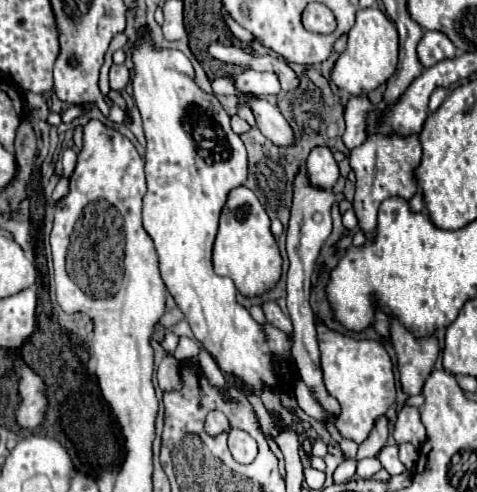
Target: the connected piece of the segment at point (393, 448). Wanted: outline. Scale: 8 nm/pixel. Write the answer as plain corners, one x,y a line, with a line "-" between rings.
385,445
385,447
381,449
381,453
379,453
379,459
381,459
383,467
385,467
391,475
393,475
393,471
395,471
395,473
403,473
403,471
405,471
405,467
401,467
401,465
393,467
393,463
399,463
399,459
397,459
397,445

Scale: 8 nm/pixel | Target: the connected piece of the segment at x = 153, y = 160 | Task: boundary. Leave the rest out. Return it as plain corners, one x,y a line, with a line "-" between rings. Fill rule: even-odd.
141,39
133,53
133,61
133,99
141,113
147,139
143,227
155,243
161,279
177,307
187,317
195,339
215,357
223,371
235,373
251,389
263,385
269,389
287,389
291,387
291,369
285,361
291,345
287,335
269,323
261,327
251,313
237,303
233,281
217,275
211,261
219,215
227,195
247,181
245,145
241,137
231,131
229,115
221,103
193,83
191,61
181,51
153,49
-
191,107
209,113
211,121
223,129
225,141
229,143
229,155
225,161
209,161
199,155
193,133
187,129
189,123
195,123
195,117
189,117

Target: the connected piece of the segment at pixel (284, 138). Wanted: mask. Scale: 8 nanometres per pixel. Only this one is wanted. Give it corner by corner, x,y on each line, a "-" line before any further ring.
245,95
249,101
249,107
255,113
257,119
257,127
259,131
277,147
293,147
295,145
295,133
291,129
291,125
285,121
285,117
279,113
279,109
275,105
271,105
269,101
263,99
255,99
251,95

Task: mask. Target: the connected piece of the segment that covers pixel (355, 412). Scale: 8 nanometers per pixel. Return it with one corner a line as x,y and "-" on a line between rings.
317,321
317,339
319,339
319,349
321,349
323,385
325,385
327,393
329,393
331,397
335,397
335,399
339,401
339,405
341,405
341,411
339,411
337,415
329,415
325,409
323,409
323,413
327,415
327,421
337,427
337,431
341,433
341,437
351,439
351,441
355,441
357,445
361,445
361,443
369,437
369,433
371,433
371,429
373,429
377,417
381,417
383,413
387,413
389,405
391,405
393,399
395,399
393,361
391,361
389,353
385,351
383,341
379,341
379,339
353,339
353,337
349,337
349,335
343,335
343,333
339,333
339,331
329,329
329,327
327,327
325,323
321,323
321,321

